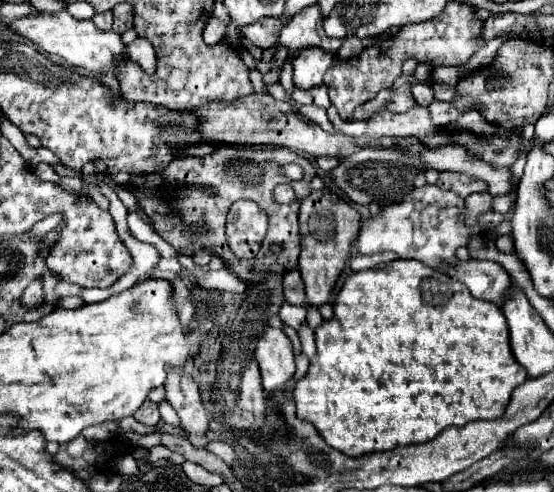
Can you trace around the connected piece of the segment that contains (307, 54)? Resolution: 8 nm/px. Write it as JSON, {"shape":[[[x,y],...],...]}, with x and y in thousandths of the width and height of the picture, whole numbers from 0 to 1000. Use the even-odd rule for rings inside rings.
{"shape":[[[574,96],[545,100],[531,124],[531,173],[538,181],[574,177],[585,161],[588,140],[599,132],[599,108],[588,108]]]}

